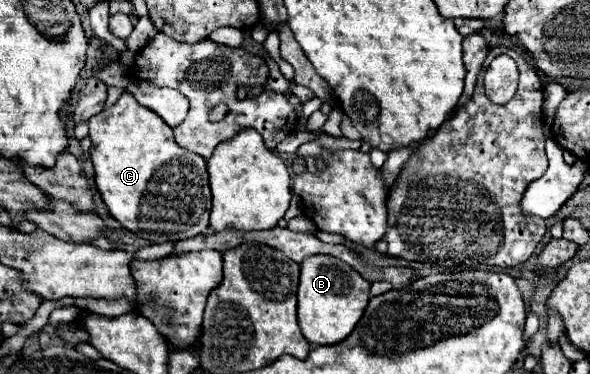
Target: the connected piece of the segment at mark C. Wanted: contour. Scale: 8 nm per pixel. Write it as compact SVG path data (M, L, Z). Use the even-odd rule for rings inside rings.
M124 93L112 107L106 107L98 115L90 117L88 123L92 139L90 157L96 171L96 187L104 203L108 205L112 217L120 221L122 227L150 243L182 241L188 237L202 235L208 229L212 197L206 161L200 155L182 149L174 141L172 129L164 121L160 121L156 113L138 105L130 93Z

